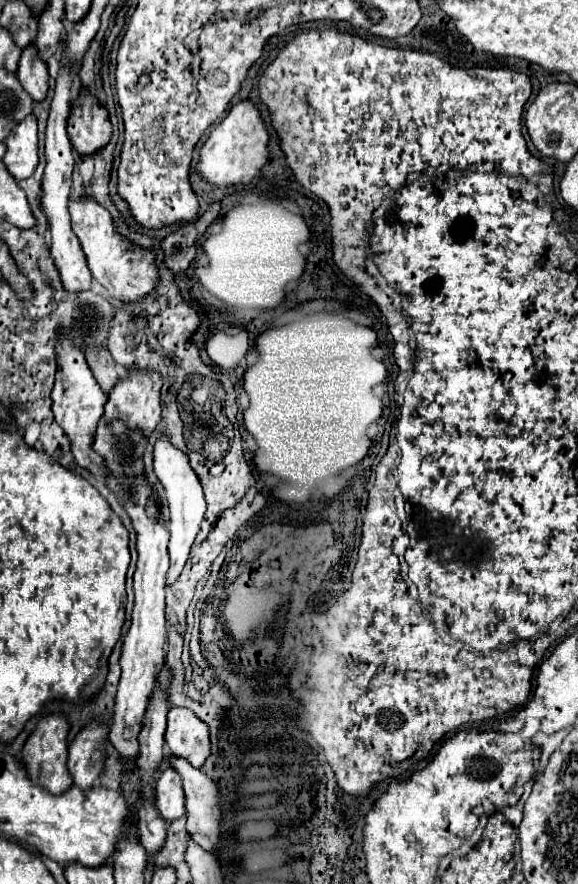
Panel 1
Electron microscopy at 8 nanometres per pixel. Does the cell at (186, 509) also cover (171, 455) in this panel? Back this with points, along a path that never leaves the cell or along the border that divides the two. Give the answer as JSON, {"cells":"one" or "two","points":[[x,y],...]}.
{"cells":"one","points":[[180,482]]}

